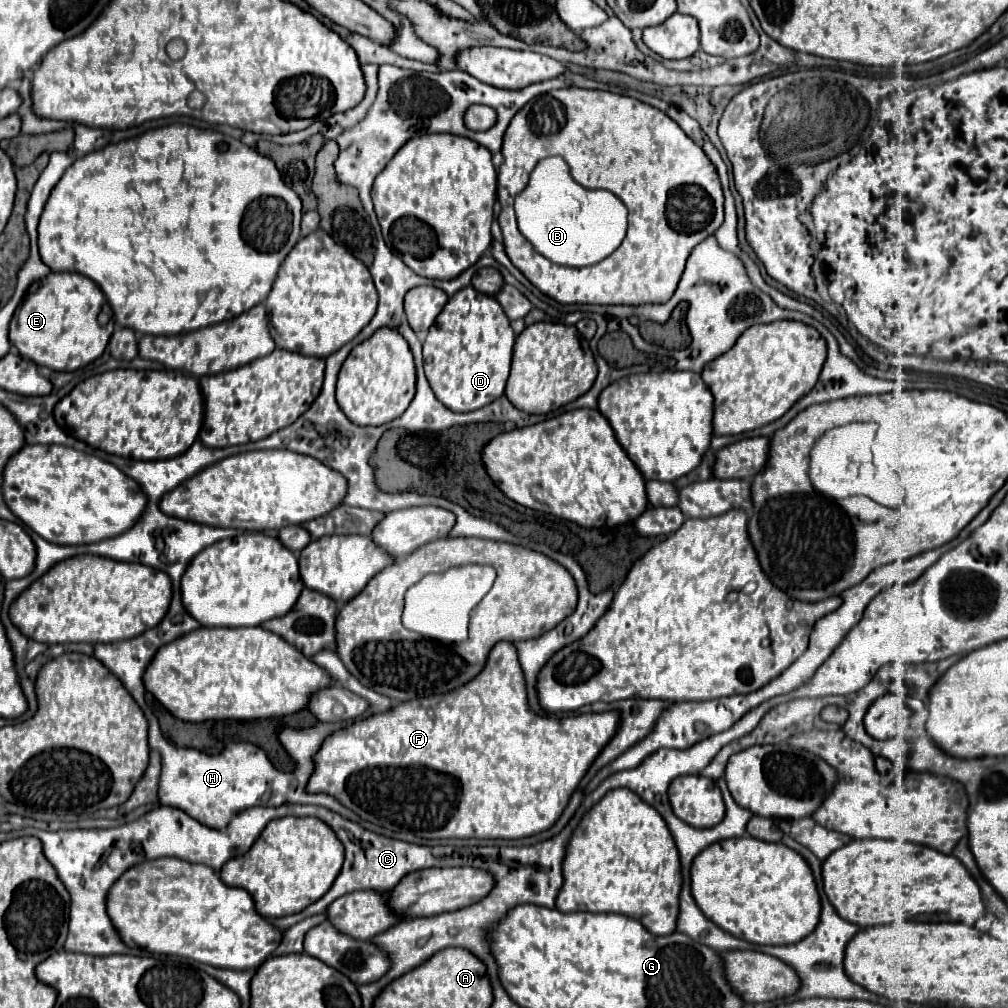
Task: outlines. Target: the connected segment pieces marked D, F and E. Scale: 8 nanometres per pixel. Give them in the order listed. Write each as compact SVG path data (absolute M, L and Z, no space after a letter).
M471 285L457 291L429 329L423 343L425 375L437 399L451 411L475 411L495 401L505 391L515 333L495 297L475 291Z
M497 643L489 655L489 665L469 687L459 687L449 695L399 703L387 713L329 735L315 755L315 773L307 791L329 793L365 821L393 831L413 831L425 839L531 837L557 823L593 759L617 735L619 723L617 711L587 713L577 715L577 719L533 713L515 645Z
M49 273L27 289L11 319L9 339L21 355L37 365L53 371L75 371L101 357L111 339L113 321L101 325L101 313L109 313L109 305L91 279L81 273Z

